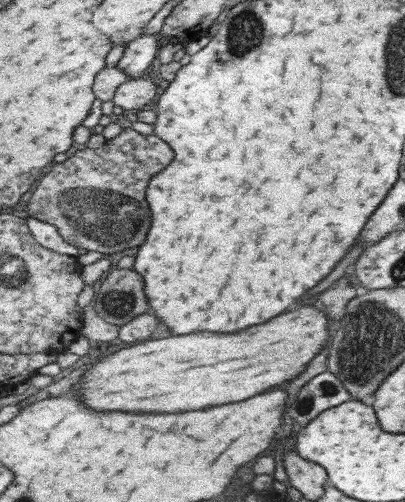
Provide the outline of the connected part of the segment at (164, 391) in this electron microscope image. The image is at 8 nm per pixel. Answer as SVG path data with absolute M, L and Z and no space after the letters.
M302 307L242 333L192 333L140 343L101 358L82 383L84 401L100 411L196 411L246 401L302 373L328 339L323 307Z

